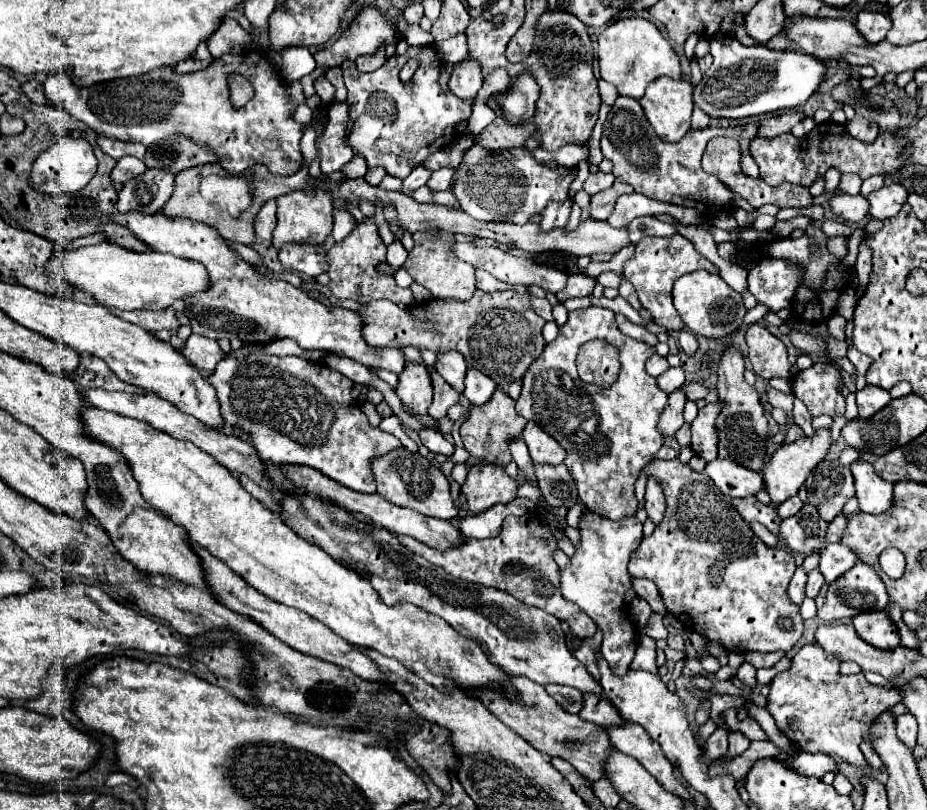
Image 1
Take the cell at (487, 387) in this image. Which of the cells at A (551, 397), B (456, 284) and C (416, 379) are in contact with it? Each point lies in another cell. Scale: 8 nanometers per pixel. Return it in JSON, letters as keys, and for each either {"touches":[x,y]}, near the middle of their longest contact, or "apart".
{"A":"apart","B":"apart","C":"apart"}

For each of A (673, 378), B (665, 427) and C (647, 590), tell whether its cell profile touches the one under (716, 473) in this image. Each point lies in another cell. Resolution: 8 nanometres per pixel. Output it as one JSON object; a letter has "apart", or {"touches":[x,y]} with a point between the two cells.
{"A":"apart","B":"apart","C":"apart"}

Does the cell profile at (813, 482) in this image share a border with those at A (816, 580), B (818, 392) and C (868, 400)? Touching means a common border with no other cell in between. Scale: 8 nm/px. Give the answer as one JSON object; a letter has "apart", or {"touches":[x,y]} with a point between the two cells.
{"A":"apart","B":"apart","C":"apart"}

